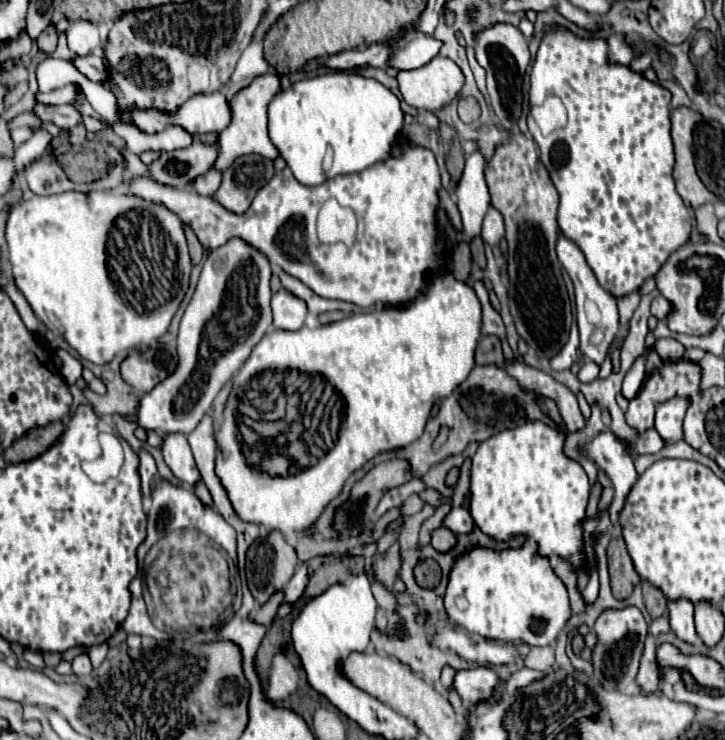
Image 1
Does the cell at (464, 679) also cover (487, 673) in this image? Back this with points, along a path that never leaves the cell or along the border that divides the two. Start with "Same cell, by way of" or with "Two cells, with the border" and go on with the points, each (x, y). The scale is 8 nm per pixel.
Same cell, by way of (475, 678)

